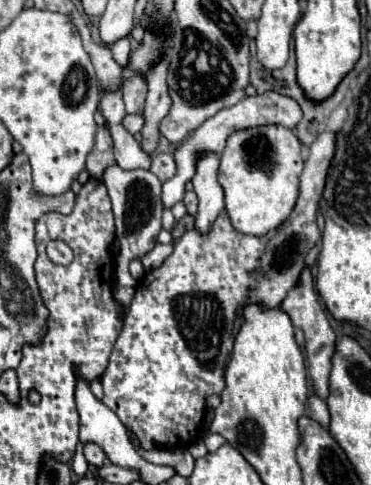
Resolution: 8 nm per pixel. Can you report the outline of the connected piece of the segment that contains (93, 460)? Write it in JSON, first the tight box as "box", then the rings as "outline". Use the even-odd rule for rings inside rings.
{"box":[84,443,108,467],"outline":[[[86,443],[84,445],[84,457],[86,457],[86,461],[88,461],[88,465],[90,467],[104,467],[106,463],[108,463],[108,459],[106,459],[106,453],[102,451],[102,447],[100,445],[96,445],[96,443]]]}

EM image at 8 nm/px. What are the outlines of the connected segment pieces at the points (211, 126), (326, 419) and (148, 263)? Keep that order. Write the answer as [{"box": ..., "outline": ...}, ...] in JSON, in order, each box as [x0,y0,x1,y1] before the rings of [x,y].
[{"box":[162,93,300,209],"outline":[[[262,93],[256,97],[244,97],[244,101],[236,103],[234,107],[222,109],[220,113],[210,117],[208,121],[204,121],[204,125],[200,125],[196,131],[192,131],[190,137],[174,151],[174,161],[176,161],[178,169],[176,169],[176,175],[172,179],[162,183],[162,205],[164,205],[164,209],[172,209],[178,201],[184,199],[186,183],[194,177],[198,159],[202,159],[208,153],[220,155],[230,133],[240,131],[240,129],[248,129],[248,127],[270,125],[270,123],[284,125],[288,129],[292,129],[296,125],[296,121],[300,121],[300,107],[290,97],[280,97],[280,93]]]},{"box":[308,395,330,427],"outline":[[[312,395],[308,399],[308,405],[310,405],[310,417],[314,421],[318,421],[322,427],[328,427],[330,425],[330,413],[328,413],[328,405],[326,401],[320,401],[320,397]]]},{"box":[142,245,172,271],"outline":[[[156,245],[144,259],[142,259],[142,265],[146,271],[150,269],[156,269],[162,265],[162,261],[168,257],[168,253],[172,253],[172,245]]]}]

